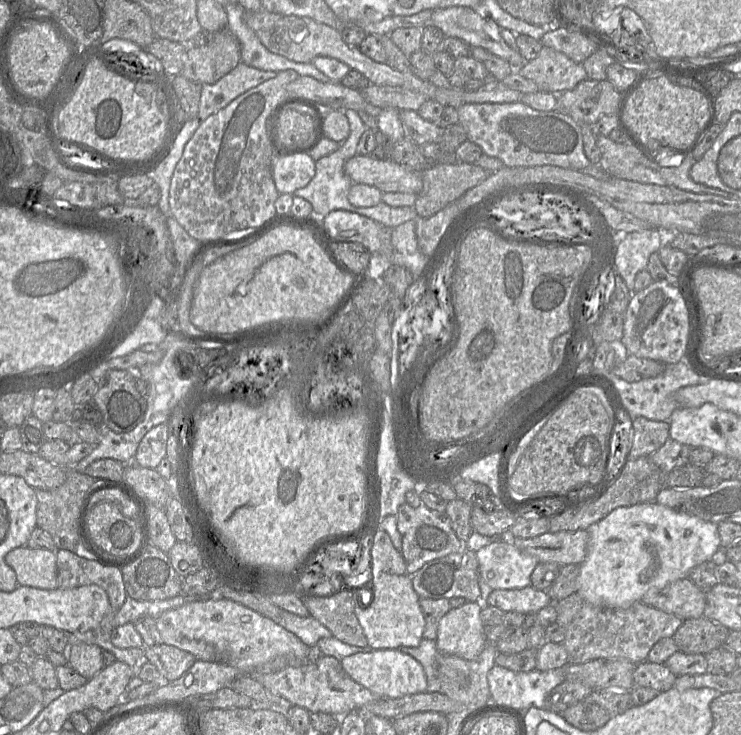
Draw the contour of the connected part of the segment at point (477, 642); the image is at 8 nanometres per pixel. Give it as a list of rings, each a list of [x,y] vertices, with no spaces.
[[[466,601],[441,618],[435,640],[440,653],[475,662],[488,643],[481,620],[483,606],[481,601]]]

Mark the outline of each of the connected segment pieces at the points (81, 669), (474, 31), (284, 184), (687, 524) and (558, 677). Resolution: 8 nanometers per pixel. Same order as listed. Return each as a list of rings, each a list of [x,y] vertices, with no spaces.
[[[74,644],[67,651],[68,665],[90,680],[105,667],[102,651],[94,644]]]
[[[453,6],[447,8],[427,9],[433,10],[431,25],[439,28],[445,37],[459,38],[472,47],[481,47],[495,56],[506,60],[515,70],[522,67],[525,62],[522,55],[510,47],[503,39],[502,28],[491,18],[485,18],[473,9],[464,6]]]
[[[276,153],[272,158],[272,176],[280,194],[291,194],[309,184],[315,175],[315,161],[308,153]]]
[[[656,501],[615,508],[586,530],[589,534],[587,554],[580,564],[576,593],[595,607],[628,608],[639,602],[648,590],[664,588],[687,578],[693,568],[713,560],[722,550],[717,524],[678,512]]]
[[[495,665],[487,675],[491,700],[524,710],[530,707],[544,708],[546,697],[565,680],[565,674],[566,666],[547,671],[513,672]]]

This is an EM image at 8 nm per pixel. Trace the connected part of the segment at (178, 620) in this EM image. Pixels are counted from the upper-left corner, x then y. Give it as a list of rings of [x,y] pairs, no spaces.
[[[223,597],[200,598],[163,612],[156,619],[164,644],[193,654],[197,660],[233,666],[243,672],[275,659],[309,661],[311,647],[268,617]]]

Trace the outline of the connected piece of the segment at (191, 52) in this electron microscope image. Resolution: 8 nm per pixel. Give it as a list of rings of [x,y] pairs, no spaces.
[[[217,31],[210,43],[187,47],[181,74],[193,82],[213,84],[240,61],[240,42],[236,36]]]

